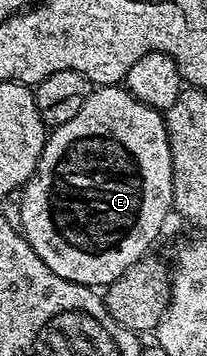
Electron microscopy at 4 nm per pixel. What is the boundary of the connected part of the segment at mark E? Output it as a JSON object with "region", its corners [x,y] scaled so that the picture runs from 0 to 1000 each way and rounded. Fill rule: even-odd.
{"region":[[[604,244],[444,247],[391,312],[333,346],[271,351],[232,371],[169,486],[101,539],[101,652],[140,694],[198,716],[198,739],[256,772],[353,795],[541,801],[643,739],[715,719],[710,697],[763,671],[807,607],[836,598],[836,447],[792,320],[681,289]]]}

